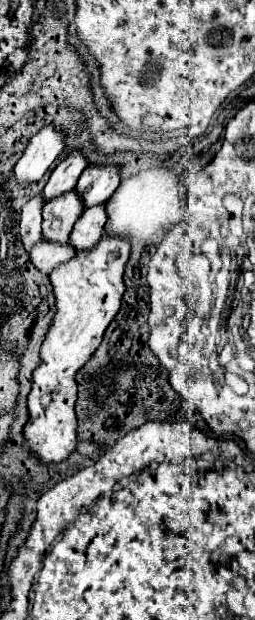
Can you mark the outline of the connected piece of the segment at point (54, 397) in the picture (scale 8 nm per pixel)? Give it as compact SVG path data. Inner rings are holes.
M101 237L99 245L89 253L75 255L69 263L59 265L51 275L51 285L55 293L55 317L47 329L45 341L41 345L41 361L39 367L33 371L33 387L27 399L29 421L23 427L23 439L29 447L31 455L41 463L61 463L71 457L77 445L77 415L75 415L75 401L77 401L77 373L85 367L85 363L97 351L101 337L107 325L113 321L121 307L121 297L125 293L123 285L123 271L125 263L129 261L129 241L117 237Z

